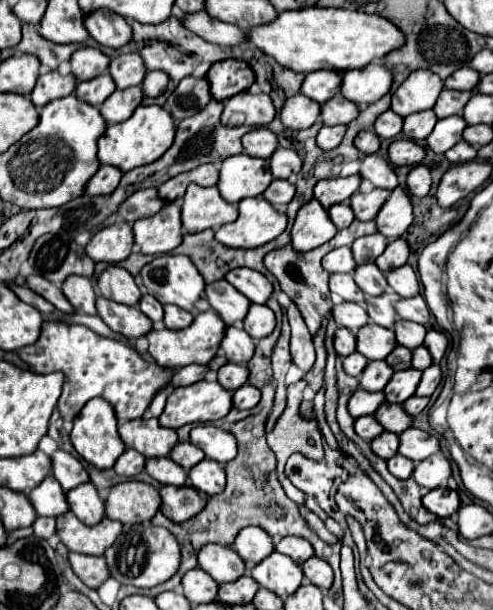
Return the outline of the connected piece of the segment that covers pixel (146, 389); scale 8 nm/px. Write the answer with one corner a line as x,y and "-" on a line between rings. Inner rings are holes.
54,318
44,320
42,334
36,344
26,346
18,352
18,356
30,366
36,374
46,372
62,372
64,388
58,402
58,410
62,420
70,422
82,410
82,406
90,398
106,398
114,410
118,422
128,422
140,418
150,406
152,398
168,386
172,378
170,368
162,368
156,362
148,362
140,352
136,352
130,344
116,338
104,338
80,324
66,324

